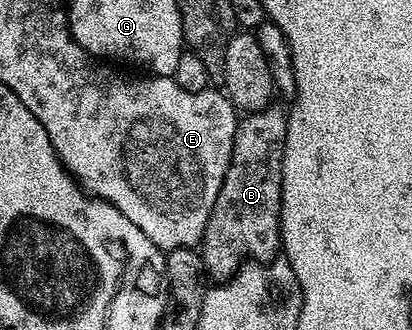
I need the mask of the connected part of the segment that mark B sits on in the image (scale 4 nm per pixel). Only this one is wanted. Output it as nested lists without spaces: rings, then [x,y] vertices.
[[[271,103],[265,109],[258,113],[245,114],[239,120],[238,130],[232,143],[232,159],[228,171],[224,175],[224,183],[220,187],[220,195],[216,195],[216,203],[212,215],[206,224],[206,230],[200,242],[200,256],[202,259],[202,268],[207,274],[214,276],[215,282],[221,283],[231,277],[237,269],[242,268],[244,263],[265,263],[273,261],[279,256],[282,248],[282,228],[280,227],[280,211],[282,210],[282,160],[284,159],[284,147],[286,146],[286,119],[288,113],[285,108],[281,109],[277,103]]]

